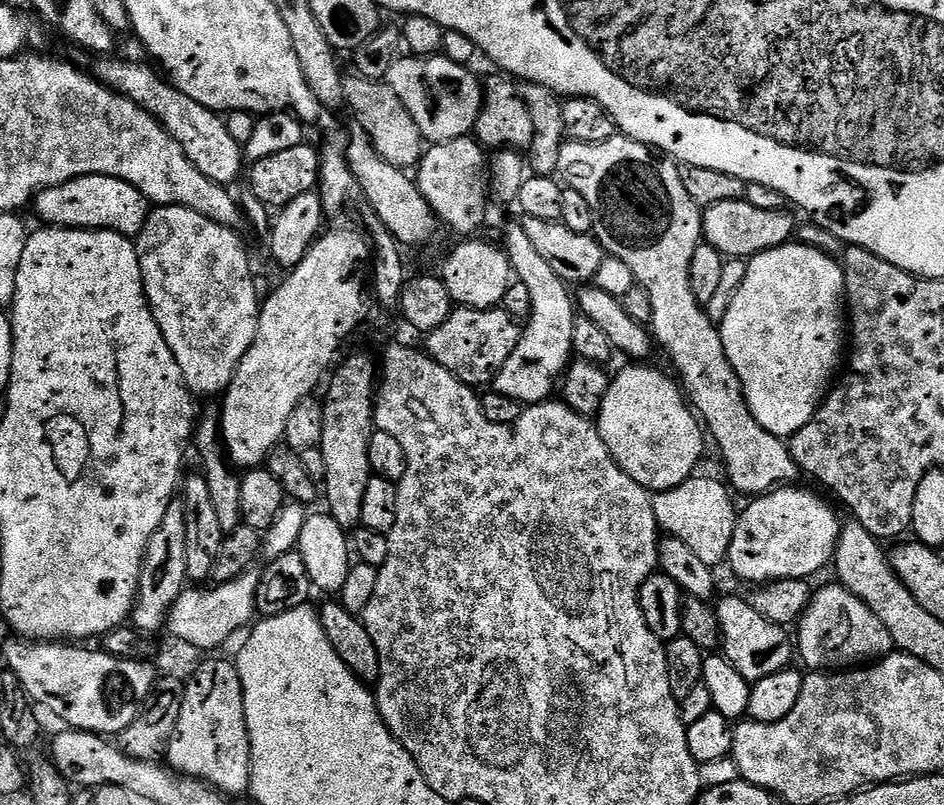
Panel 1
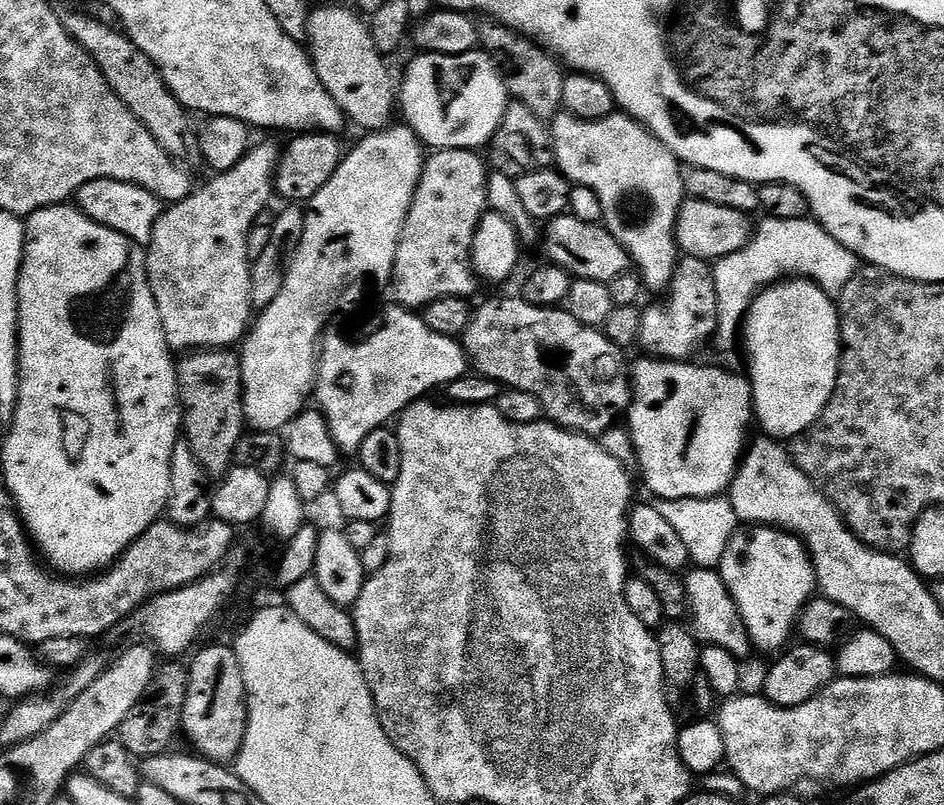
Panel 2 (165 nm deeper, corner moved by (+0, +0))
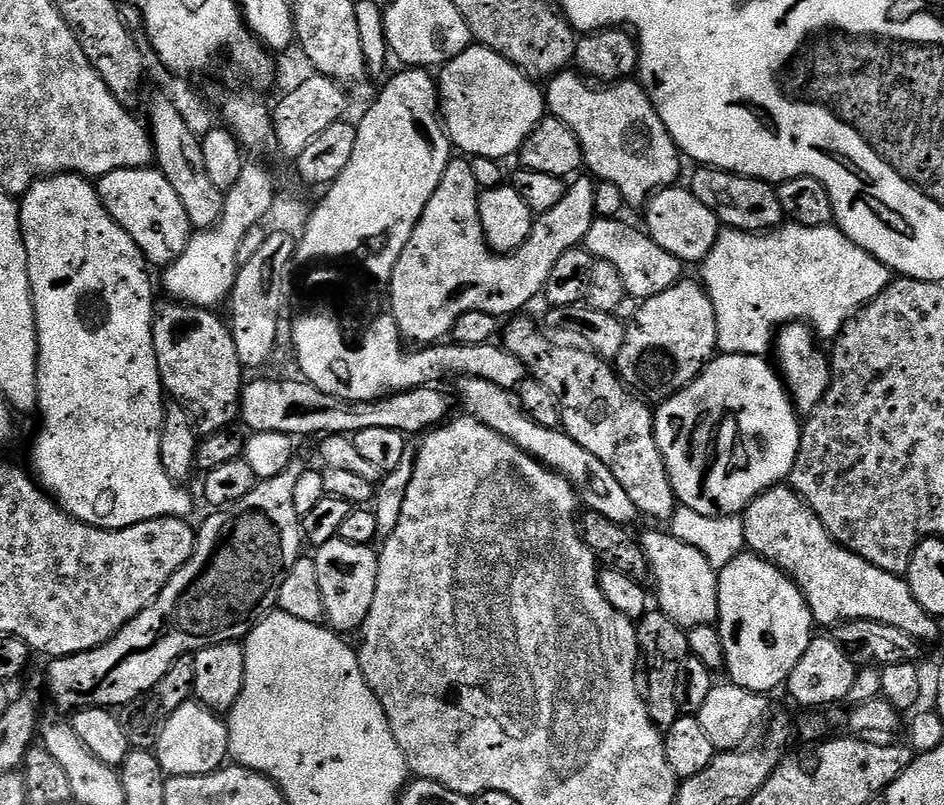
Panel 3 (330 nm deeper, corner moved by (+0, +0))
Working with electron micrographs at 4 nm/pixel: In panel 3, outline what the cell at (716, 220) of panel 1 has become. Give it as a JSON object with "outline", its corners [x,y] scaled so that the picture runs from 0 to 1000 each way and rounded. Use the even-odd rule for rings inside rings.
{"outline":[[[709,231],[698,235],[684,255],[686,280],[684,287],[701,311],[710,311],[726,329],[740,329],[758,303],[765,287],[762,271],[728,232]]]}

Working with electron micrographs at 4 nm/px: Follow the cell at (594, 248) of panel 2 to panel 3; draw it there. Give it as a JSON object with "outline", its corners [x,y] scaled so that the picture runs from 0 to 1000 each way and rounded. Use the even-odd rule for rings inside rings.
{"outline":[[[632,271],[627,275],[621,291],[618,307],[623,309],[630,322],[647,325],[655,330],[655,340],[659,340],[659,350],[663,350],[663,360],[667,368],[684,374],[693,370],[693,365],[701,365],[701,360],[710,360],[726,342],[726,329],[710,311],[701,311],[697,301],[693,301],[685,287],[664,278],[661,271],[641,273]]]}

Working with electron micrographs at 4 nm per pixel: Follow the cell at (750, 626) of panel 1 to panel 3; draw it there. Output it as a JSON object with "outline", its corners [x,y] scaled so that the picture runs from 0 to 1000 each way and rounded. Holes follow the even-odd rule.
{"outline":[[[707,660],[686,661],[680,666],[682,687],[686,694],[690,719],[695,719],[693,740],[699,744],[698,759],[704,760],[719,780],[732,783],[749,775],[757,776],[763,768],[761,745],[761,711],[748,698],[735,678],[727,678]]]}

